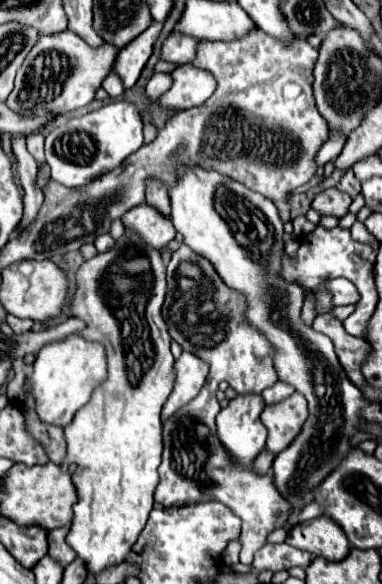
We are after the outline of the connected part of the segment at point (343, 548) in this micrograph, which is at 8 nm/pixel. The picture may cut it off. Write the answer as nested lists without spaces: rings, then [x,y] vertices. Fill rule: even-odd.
[[[328,516],[292,526],[286,544],[306,550],[312,556],[322,556],[326,560],[342,560],[350,552],[350,542],[344,530]]]

